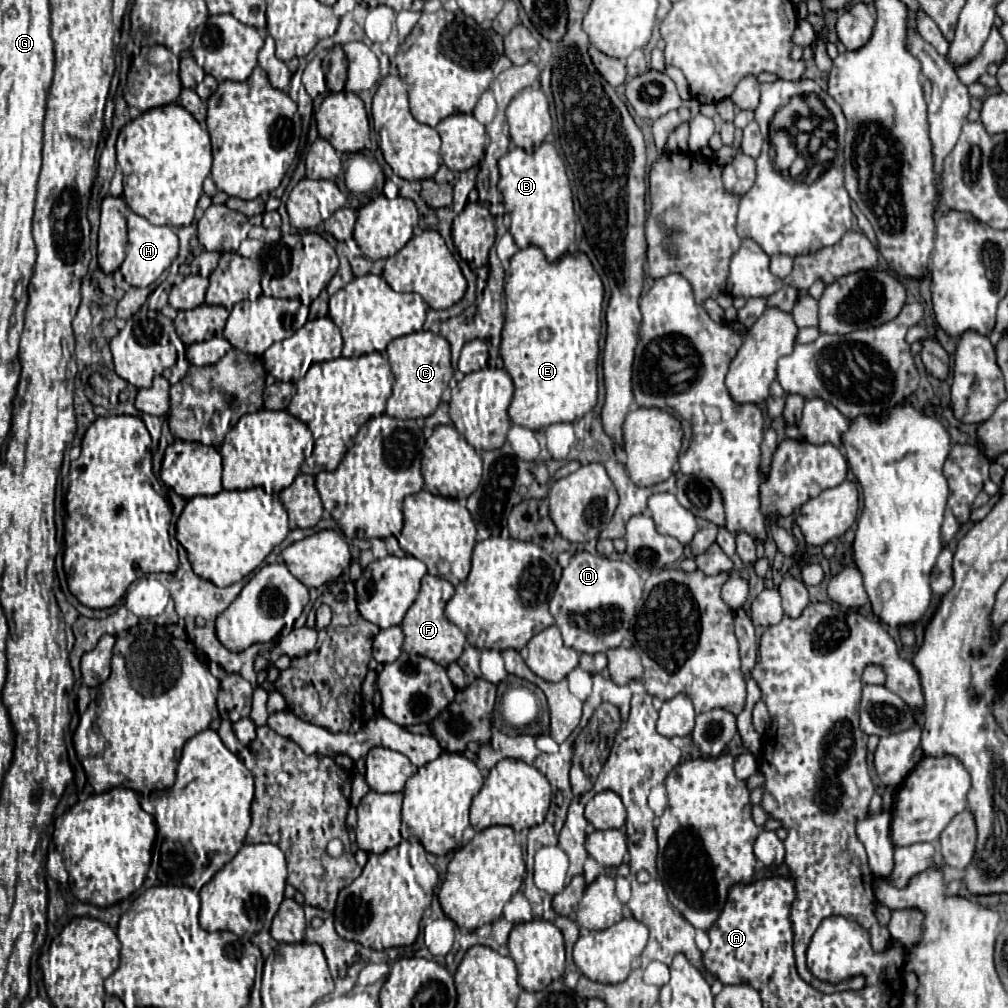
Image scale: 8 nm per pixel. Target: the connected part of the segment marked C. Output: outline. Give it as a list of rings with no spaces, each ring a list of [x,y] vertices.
[[[430,330],[412,332],[408,336],[400,336],[392,340],[386,348],[386,358],[394,372],[394,388],[392,396],[386,404],[386,414],[392,418],[420,418],[430,416],[442,398],[448,382],[452,380],[452,364],[450,364],[450,344],[440,334]]]

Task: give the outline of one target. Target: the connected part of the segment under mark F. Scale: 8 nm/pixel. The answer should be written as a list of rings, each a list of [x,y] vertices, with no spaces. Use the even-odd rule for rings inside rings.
[[[426,574],[422,578],[418,598],[408,608],[408,612],[400,624],[404,630],[404,650],[406,652],[422,654],[440,666],[448,666],[450,662],[460,658],[464,644],[466,644],[466,636],[462,634],[462,630],[456,624],[452,624],[444,616],[444,606],[452,598],[452,594],[454,594],[454,586],[448,580],[438,578],[438,576],[430,576],[430,574]]]

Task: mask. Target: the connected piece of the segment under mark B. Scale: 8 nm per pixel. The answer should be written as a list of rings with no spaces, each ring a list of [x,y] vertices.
[[[544,142],[536,152],[528,154],[522,148],[512,148],[498,162],[500,182],[498,190],[504,196],[504,208],[510,214],[510,234],[518,248],[538,246],[548,262],[560,260],[570,242],[574,242],[574,204],[570,180],[566,176],[564,162],[560,160],[556,148]]]

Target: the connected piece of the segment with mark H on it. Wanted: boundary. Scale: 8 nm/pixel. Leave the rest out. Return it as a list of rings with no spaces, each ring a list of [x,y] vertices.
[[[134,212],[128,216],[128,238],[130,240],[128,240],[128,246],[126,246],[126,260],[120,268],[120,272],[130,286],[138,286],[138,288],[150,286],[152,282],[156,282],[160,278],[160,274],[178,256],[178,236],[176,236],[174,228],[154,226],[146,218],[142,218]]]

